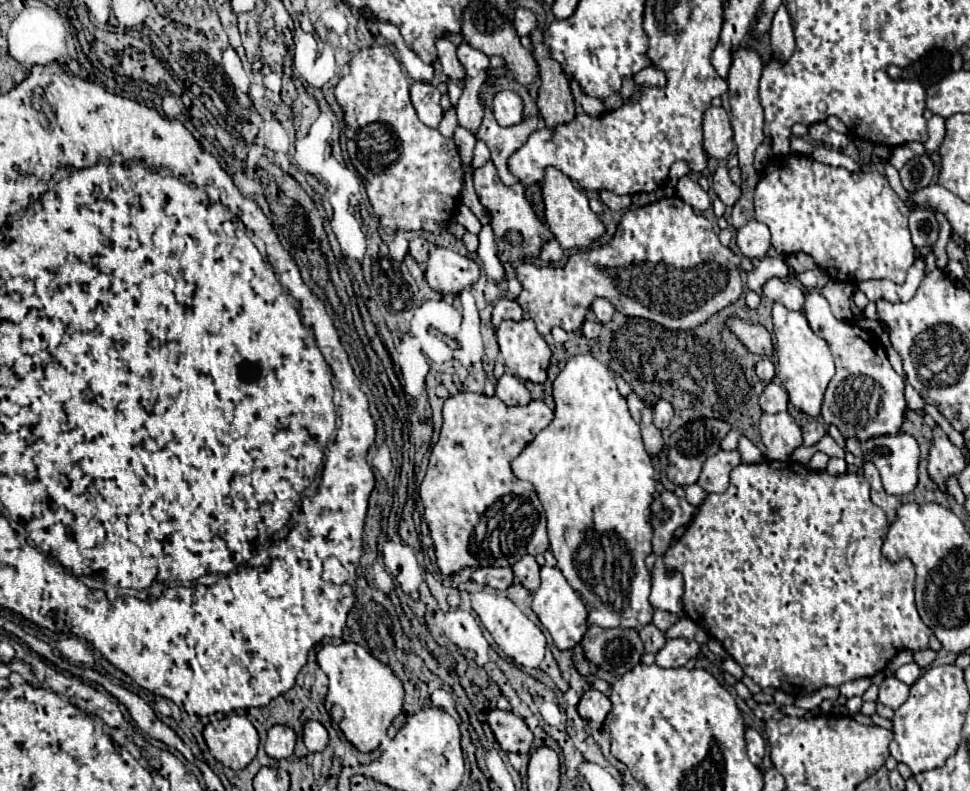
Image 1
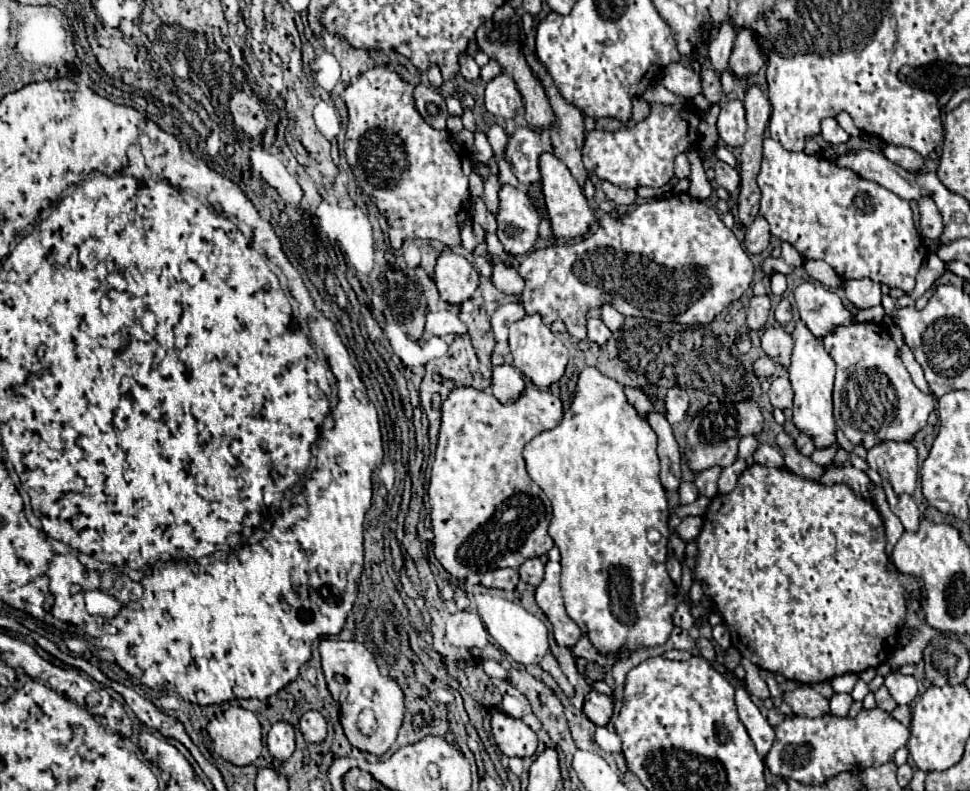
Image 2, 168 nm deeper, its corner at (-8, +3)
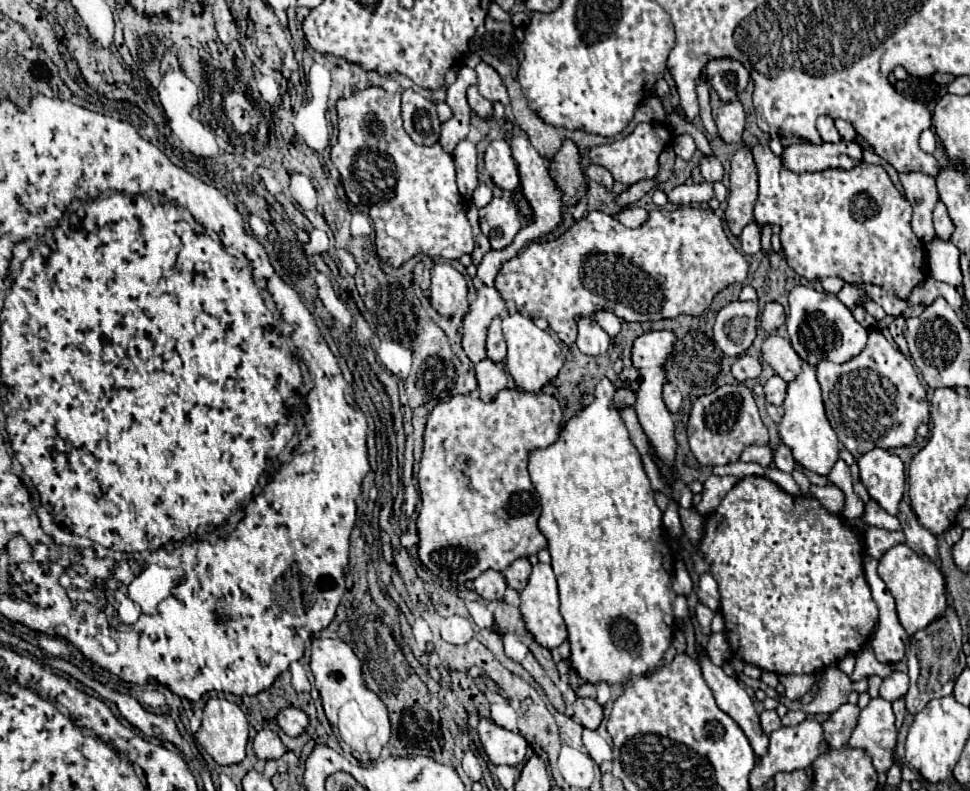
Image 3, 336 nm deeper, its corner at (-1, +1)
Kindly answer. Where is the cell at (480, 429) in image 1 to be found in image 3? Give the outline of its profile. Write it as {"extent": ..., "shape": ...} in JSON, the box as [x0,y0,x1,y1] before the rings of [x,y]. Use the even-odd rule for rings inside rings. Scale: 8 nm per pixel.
{"extent":[416,389,562,583],"shape":[[[502,389],[488,403],[470,395],[456,395],[430,411],[418,471],[422,503],[416,527],[420,537],[418,557],[436,577],[466,583],[488,569],[504,571],[512,561],[546,549],[546,537],[538,529],[540,497],[528,477],[528,453],[556,443],[560,429],[562,409],[558,401],[552,395],[526,393],[522,389]],[[432,553],[438,553],[440,559],[434,561]]]}

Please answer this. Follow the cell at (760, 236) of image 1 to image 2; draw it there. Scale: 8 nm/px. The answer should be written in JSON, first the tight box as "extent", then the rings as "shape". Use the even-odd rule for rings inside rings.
{"extent":[745,217,771,253],"shape":[[[757,217],[747,229],[745,229],[745,247],[749,253],[763,253],[767,247],[769,247],[769,241],[771,241],[771,233],[769,233],[769,227],[767,227],[767,221],[763,217]]]}

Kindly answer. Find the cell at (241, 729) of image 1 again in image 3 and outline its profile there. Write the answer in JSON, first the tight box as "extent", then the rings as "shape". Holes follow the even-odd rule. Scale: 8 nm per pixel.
{"extent":[194,697,248,765],"shape":[[[220,697],[208,699],[204,711],[202,711],[202,725],[194,733],[196,743],[202,745],[210,757],[218,765],[234,765],[240,763],[246,757],[246,743],[248,743],[248,721],[242,709],[236,703],[230,703]]]}

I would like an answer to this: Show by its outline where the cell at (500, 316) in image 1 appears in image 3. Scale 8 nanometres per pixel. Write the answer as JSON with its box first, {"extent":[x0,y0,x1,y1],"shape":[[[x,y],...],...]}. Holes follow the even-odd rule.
{"extent":[486,317,506,363],"shape":[[[496,317],[488,329],[488,341],[486,341],[486,355],[494,363],[502,363],[506,359],[506,341],[502,337],[500,329],[500,317]]]}

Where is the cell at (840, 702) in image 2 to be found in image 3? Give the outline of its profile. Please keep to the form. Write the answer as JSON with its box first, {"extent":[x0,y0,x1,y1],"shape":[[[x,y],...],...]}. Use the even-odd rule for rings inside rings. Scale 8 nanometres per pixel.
{"extent":[778,667,866,713],"shape":[[[838,667],[826,669],[820,683],[818,683],[818,693],[810,705],[802,705],[800,701],[789,701],[784,694],[779,694],[778,702],[785,705],[788,710],[802,710],[806,713],[832,713],[840,705],[848,701],[850,691],[866,691],[866,679],[862,681],[850,681],[850,677],[840,671]]]}

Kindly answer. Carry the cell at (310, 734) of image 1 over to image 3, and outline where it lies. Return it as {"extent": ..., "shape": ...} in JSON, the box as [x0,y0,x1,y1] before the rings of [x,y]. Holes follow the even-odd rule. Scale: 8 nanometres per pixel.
{"extent":[276,709,308,737],"shape":[[[280,709],[276,715],[276,723],[278,727],[288,735],[288,737],[296,737],[300,733],[304,733],[304,729],[308,727],[308,715],[300,709]]]}

